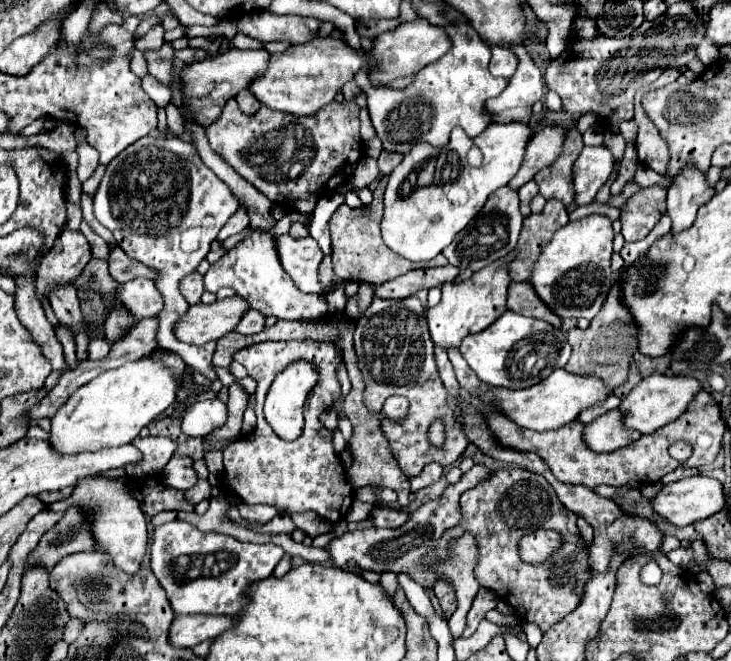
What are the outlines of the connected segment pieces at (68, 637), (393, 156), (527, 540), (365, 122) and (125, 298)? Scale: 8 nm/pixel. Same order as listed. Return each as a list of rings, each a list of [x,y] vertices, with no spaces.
[[[71,619],[71,621],[63,627],[63,641],[65,641],[65,643],[73,643],[73,641],[79,637],[79,633],[81,633],[83,627],[85,627],[83,621]]]
[[[381,151],[381,155],[379,155],[379,171],[381,171],[381,175],[389,175],[399,163],[401,163],[401,153],[389,153],[389,151]]]
[[[536,529],[519,541],[521,559],[529,563],[541,563],[561,548],[561,545],[561,536],[556,531]]]
[[[367,107],[361,109],[361,137],[363,137],[363,141],[369,141],[369,139],[375,137],[375,129],[373,129],[373,123],[371,123]]]
[[[137,277],[133,281],[127,281],[121,287],[121,293],[117,293],[117,299],[139,319],[155,317],[163,309],[161,293],[157,293],[157,285],[153,285],[153,279]]]

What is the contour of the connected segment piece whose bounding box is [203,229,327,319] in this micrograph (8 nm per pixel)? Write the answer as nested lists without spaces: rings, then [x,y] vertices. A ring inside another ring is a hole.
[[[249,231],[249,235],[239,241],[233,249],[229,249],[217,263],[213,263],[209,267],[209,271],[205,273],[205,289],[211,291],[211,293],[217,293],[221,287],[233,287],[237,291],[239,297],[247,299],[251,309],[257,309],[261,311],[263,315],[275,315],[279,319],[307,319],[307,317],[321,317],[321,315],[327,315],[327,303],[323,297],[319,295],[307,295],[307,293],[301,293],[295,285],[293,285],[293,279],[285,273],[285,269],[281,269],[281,259],[277,257],[277,245],[275,245],[275,237],[269,235],[269,233],[263,233],[263,231]]]

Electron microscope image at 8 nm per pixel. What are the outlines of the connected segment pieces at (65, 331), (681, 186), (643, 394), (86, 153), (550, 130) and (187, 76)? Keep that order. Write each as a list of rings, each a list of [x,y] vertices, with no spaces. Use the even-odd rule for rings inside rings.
[[[61,324],[55,328],[55,333],[63,346],[66,362],[71,369],[74,369],[77,366],[77,358],[75,355],[76,345],[73,333],[70,329]]]
[[[685,169],[675,177],[673,185],[667,191],[667,215],[673,221],[671,233],[681,233],[693,225],[697,209],[711,201],[715,195],[713,187],[707,185],[705,175],[697,169]]]
[[[649,375],[623,399],[619,409],[627,427],[647,435],[681,417],[681,413],[685,413],[685,409],[701,389],[703,383],[689,375]]]
[[[85,141],[77,145],[76,151],[79,156],[79,165],[76,172],[79,181],[83,183],[92,176],[95,169],[98,167],[99,153]]]
[[[551,125],[551,127],[541,129],[535,137],[531,137],[527,151],[525,151],[525,159],[521,163],[521,169],[509,181],[509,187],[519,189],[527,181],[531,181],[539,169],[553,165],[553,161],[561,153],[565,133],[567,133],[567,129],[557,129],[557,125]]]
[[[229,49],[227,53],[217,55],[213,59],[195,61],[191,67],[187,67],[181,73],[183,89],[185,89],[185,103],[189,107],[189,117],[201,125],[211,125],[217,119],[215,113],[219,113],[219,109],[225,105],[225,101],[229,97],[235,97],[237,91],[249,87],[259,77],[259,73],[263,73],[267,63],[269,63],[269,53],[265,49],[257,49],[257,51]]]

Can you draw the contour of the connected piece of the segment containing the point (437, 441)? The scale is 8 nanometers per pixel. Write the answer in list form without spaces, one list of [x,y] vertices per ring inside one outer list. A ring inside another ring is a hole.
[[[435,421],[435,425],[429,427],[429,443],[437,447],[445,443],[445,423],[443,421]]]

